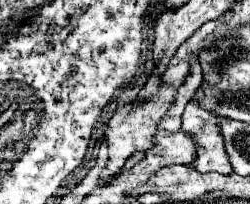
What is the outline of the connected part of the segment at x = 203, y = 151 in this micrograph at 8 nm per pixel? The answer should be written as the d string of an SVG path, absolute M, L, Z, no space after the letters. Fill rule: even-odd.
M189 102L183 112L181 130L185 130L185 134L189 134L197 146L191 168L195 168L197 172L219 172L219 174L233 172L225 156L223 140L219 138L221 134L217 128L217 116L199 108L197 102Z

